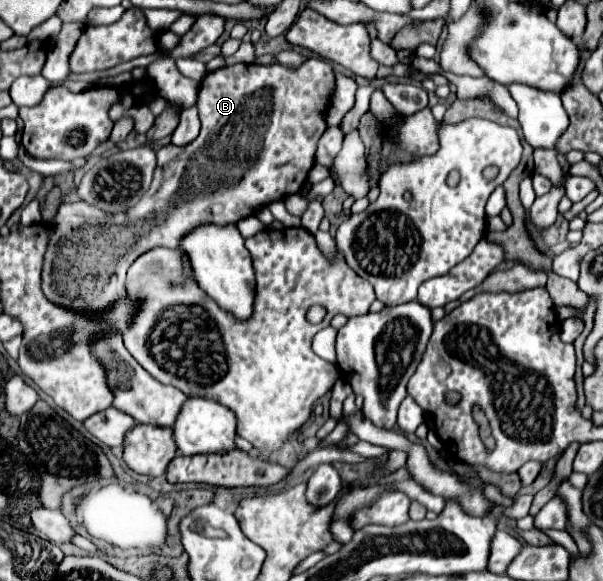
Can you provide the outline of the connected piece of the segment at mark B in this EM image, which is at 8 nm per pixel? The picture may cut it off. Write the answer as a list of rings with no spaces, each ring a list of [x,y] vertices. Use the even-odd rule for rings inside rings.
[[[320,58],[306,60],[298,70],[288,70],[280,64],[236,64],[206,74],[198,92],[198,112],[202,120],[198,138],[182,148],[168,144],[156,152],[158,166],[152,186],[136,206],[118,214],[108,214],[84,200],[64,202],[58,208],[56,216],[49,222],[54,234],[50,236],[44,255],[41,273],[43,294],[56,306],[74,312],[82,308],[78,314],[92,318],[98,310],[110,308],[114,300],[124,296],[126,270],[142,252],[148,252],[148,248],[178,248],[178,242],[186,230],[192,230],[198,222],[236,224],[246,216],[258,214],[270,202],[284,200],[300,192],[308,178],[308,170],[314,164],[316,142],[326,130],[324,112],[332,84],[332,66]],[[164,168],[170,168],[170,180]],[[162,182],[164,198],[160,194]]]

